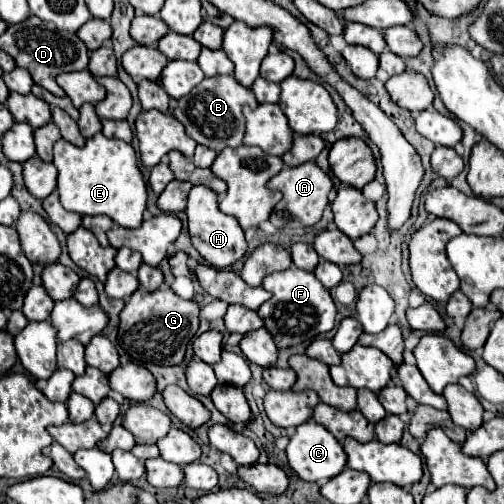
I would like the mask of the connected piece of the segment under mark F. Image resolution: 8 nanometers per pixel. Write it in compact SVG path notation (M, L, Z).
M293 265L285 271L267 275L263 279L263 289L267 289L273 297L267 303L263 303L263 307L259 307L257 313L263 319L265 329L273 335L275 345L279 349L313 341L317 335L323 335L335 327L335 315L337 315L335 303L329 291L319 283L319 279L313 277L313 273L295 269Z

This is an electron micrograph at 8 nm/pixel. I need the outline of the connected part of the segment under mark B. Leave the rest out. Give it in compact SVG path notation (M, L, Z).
M215 75L205 77L191 93L177 101L175 117L185 125L187 135L195 139L199 145L207 145L215 151L223 151L225 147L239 147L245 135L245 105L259 105L251 89L239 85L233 75Z

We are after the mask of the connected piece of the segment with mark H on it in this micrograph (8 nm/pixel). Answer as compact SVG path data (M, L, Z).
M193 187L189 191L185 213L189 217L189 237L191 237L193 247L213 267L225 269L225 267L233 265L235 261L239 261L247 253L247 241L245 241L243 229L239 227L239 223L237 223L237 219L233 215L225 215L225 213L219 211L217 193L213 193L211 189Z

